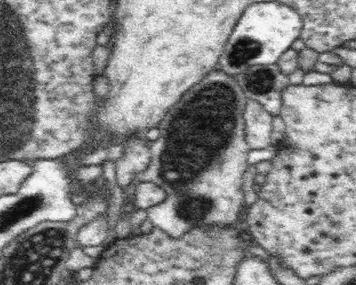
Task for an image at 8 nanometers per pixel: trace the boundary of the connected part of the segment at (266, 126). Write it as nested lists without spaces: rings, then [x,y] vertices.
[[[247,98],[243,109],[244,137],[250,150],[271,146],[273,115],[259,101]]]

